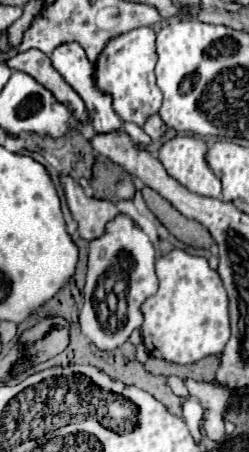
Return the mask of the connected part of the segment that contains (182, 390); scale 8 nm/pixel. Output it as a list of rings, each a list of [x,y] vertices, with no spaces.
[[[170,375],[170,377],[166,377],[166,385],[172,389],[172,393],[174,395],[178,395],[178,397],[182,397],[182,395],[186,395],[188,391],[186,391],[186,387],[184,387],[184,381],[180,379],[180,377],[176,377],[176,375]]]

